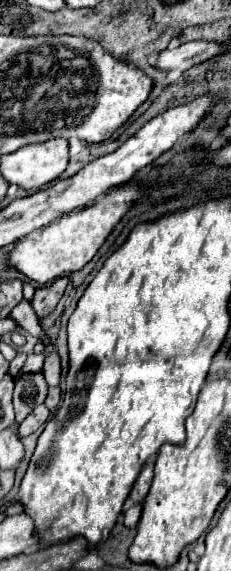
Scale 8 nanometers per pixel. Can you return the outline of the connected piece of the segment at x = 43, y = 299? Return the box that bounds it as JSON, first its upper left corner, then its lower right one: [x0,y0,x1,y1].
[31,278,69,318]

